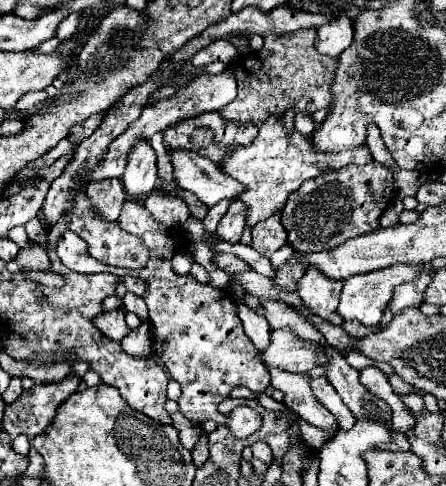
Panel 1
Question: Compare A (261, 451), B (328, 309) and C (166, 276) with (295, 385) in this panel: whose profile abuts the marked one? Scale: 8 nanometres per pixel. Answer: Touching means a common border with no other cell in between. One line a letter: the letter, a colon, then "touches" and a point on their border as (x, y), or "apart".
A: apart
B: apart
C: touches (268, 374)

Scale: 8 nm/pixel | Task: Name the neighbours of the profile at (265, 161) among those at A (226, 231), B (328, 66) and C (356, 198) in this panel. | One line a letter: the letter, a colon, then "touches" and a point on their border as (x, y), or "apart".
A: touches (247, 209)
B: touches (270, 117)
C: touches (325, 173)

